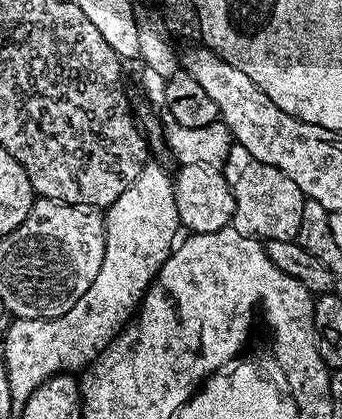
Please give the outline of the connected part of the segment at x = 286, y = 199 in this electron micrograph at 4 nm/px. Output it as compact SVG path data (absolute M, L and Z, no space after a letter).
M233 145L226 156L222 173L234 196L234 214L231 229L247 238L269 242L270 240L294 240L298 236L298 220L302 216L304 193L278 168L262 164L262 160L250 156L246 148Z

